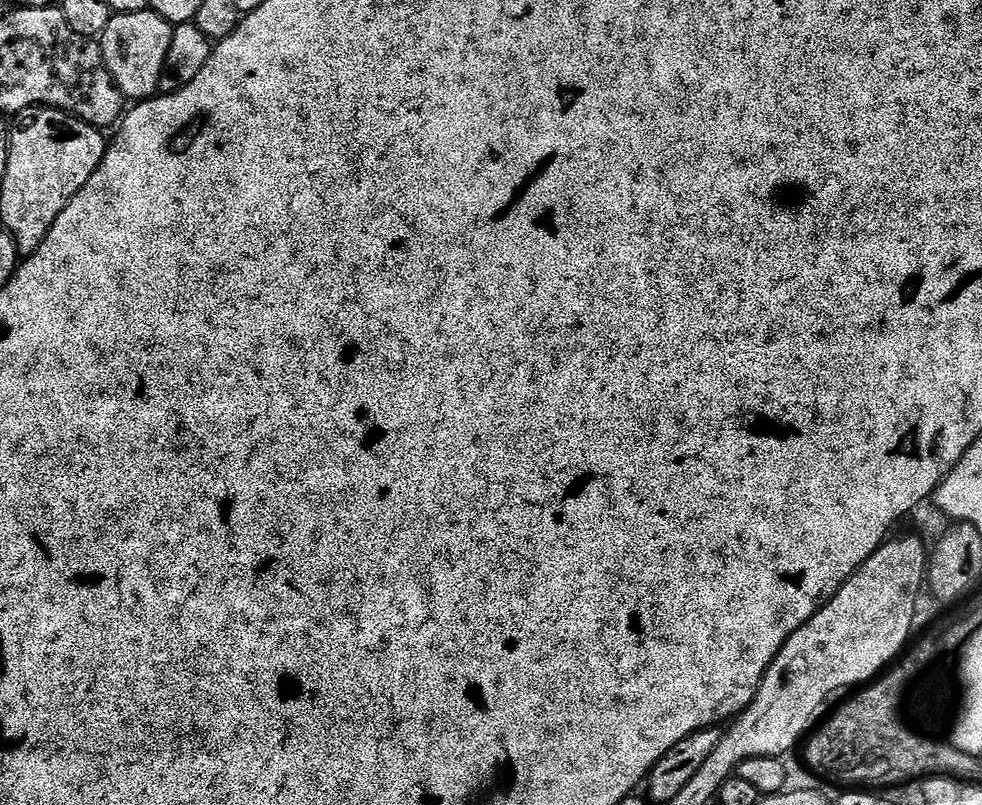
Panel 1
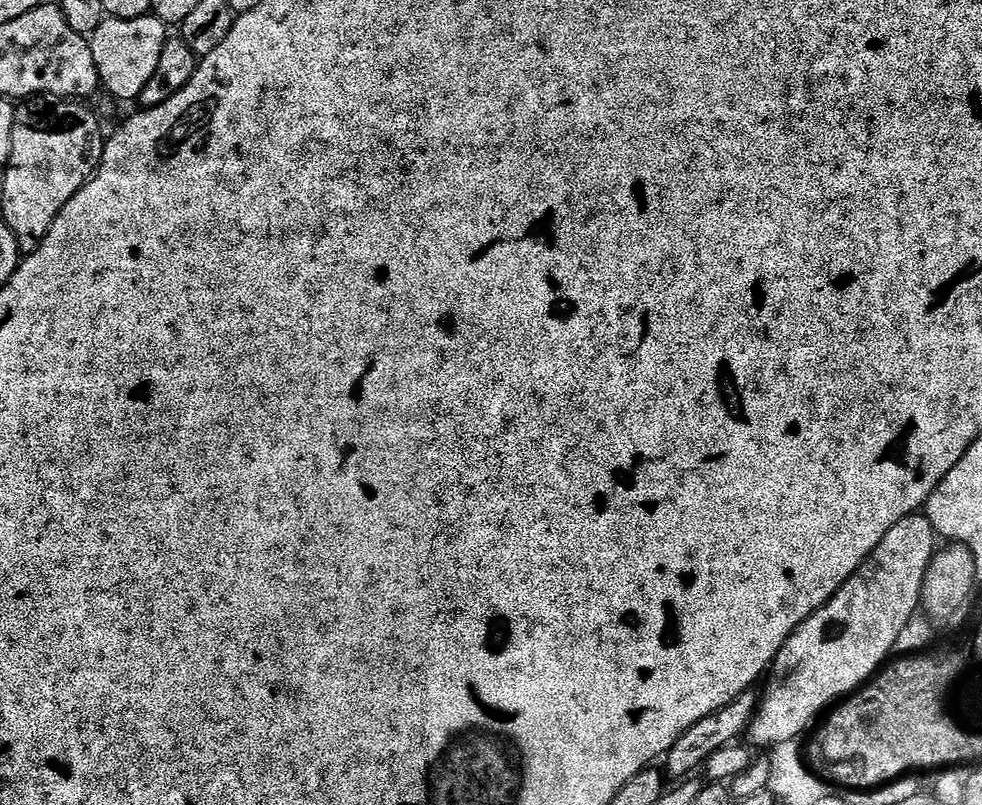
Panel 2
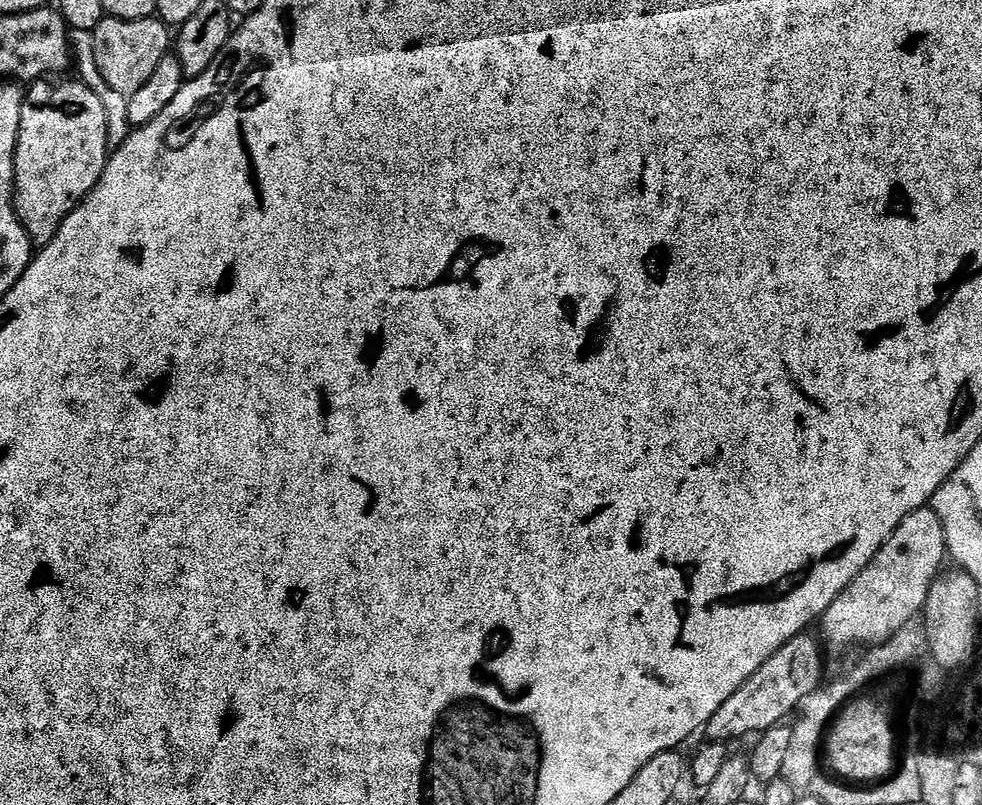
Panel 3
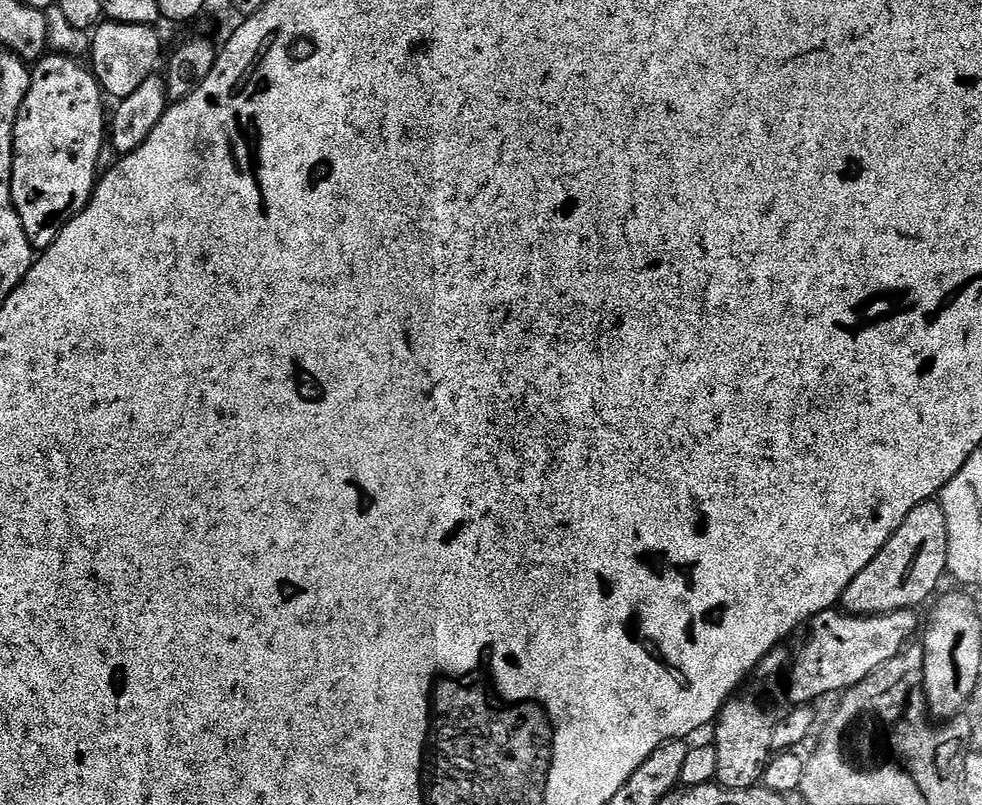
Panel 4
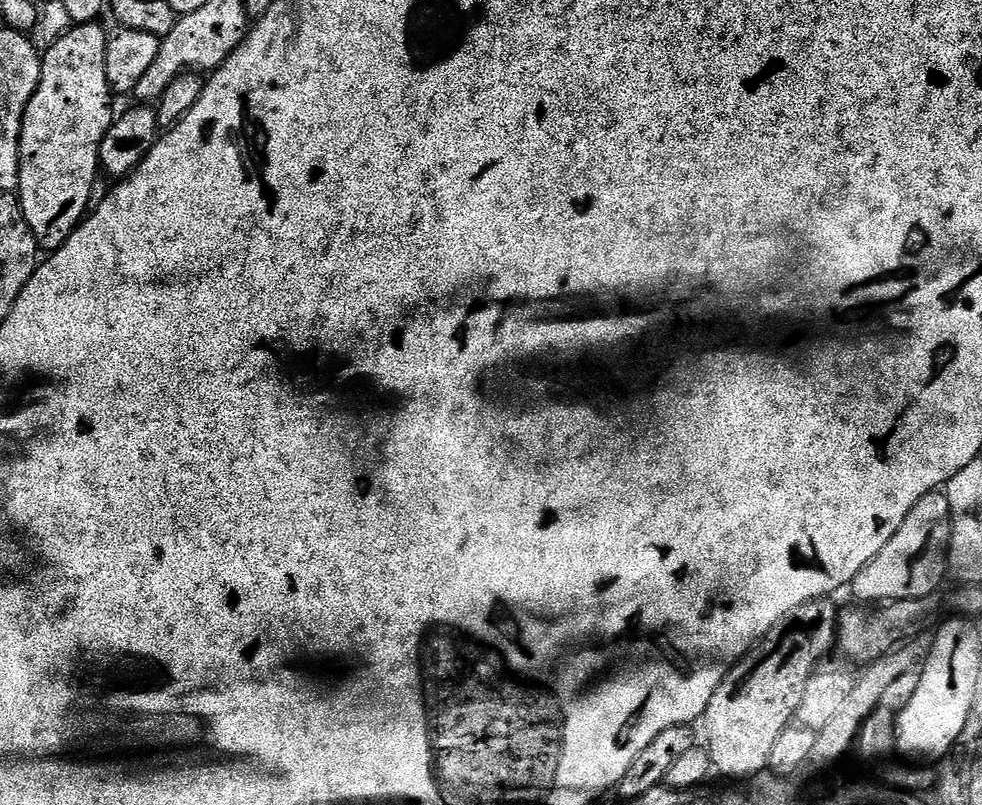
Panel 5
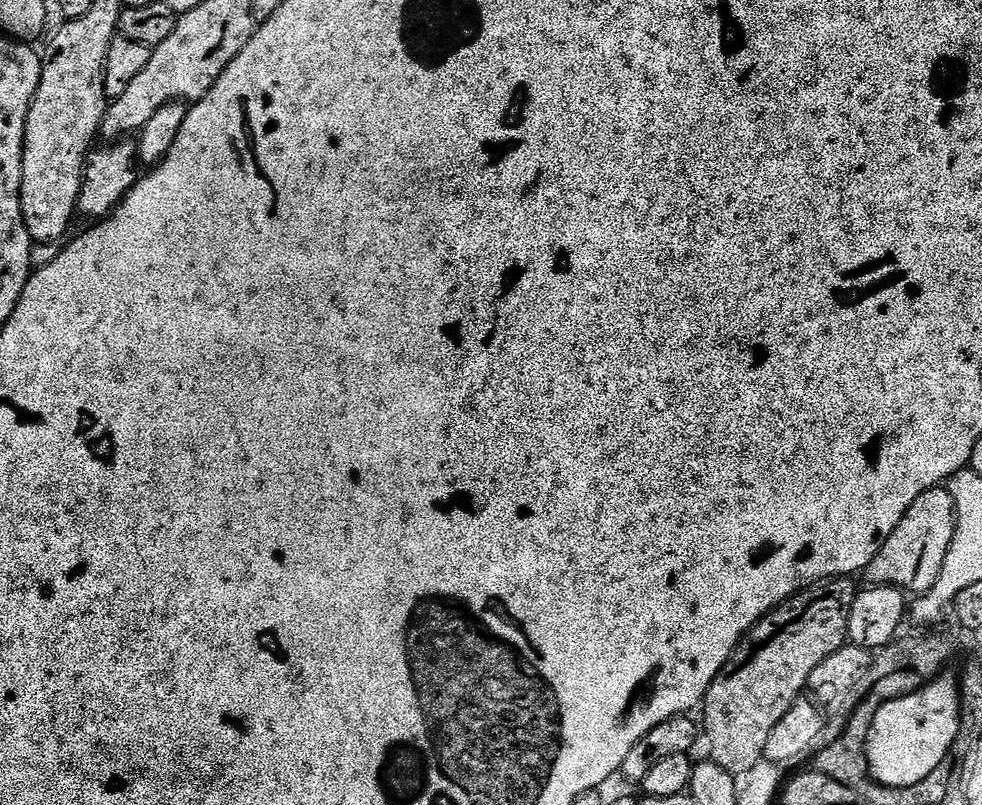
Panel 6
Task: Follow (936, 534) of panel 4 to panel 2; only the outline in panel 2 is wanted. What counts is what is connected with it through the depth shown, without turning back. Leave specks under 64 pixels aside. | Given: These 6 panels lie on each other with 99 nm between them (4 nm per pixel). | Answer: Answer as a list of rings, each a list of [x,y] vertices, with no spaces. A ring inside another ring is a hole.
[[[913,514],[902,518],[902,522],[890,526],[886,538],[878,542],[878,546],[868,555],[862,567],[813,616],[796,627],[794,634],[790,634],[772,663],[764,700],[762,696],[756,716],[747,730],[747,735],[752,736],[758,747],[773,750],[780,743],[799,741],[803,732],[812,723],[817,723],[816,718],[820,711],[822,714],[837,702],[851,696],[881,671],[882,665],[893,655],[907,622],[921,607],[920,595],[926,570],[937,551],[938,537],[927,515]]]

